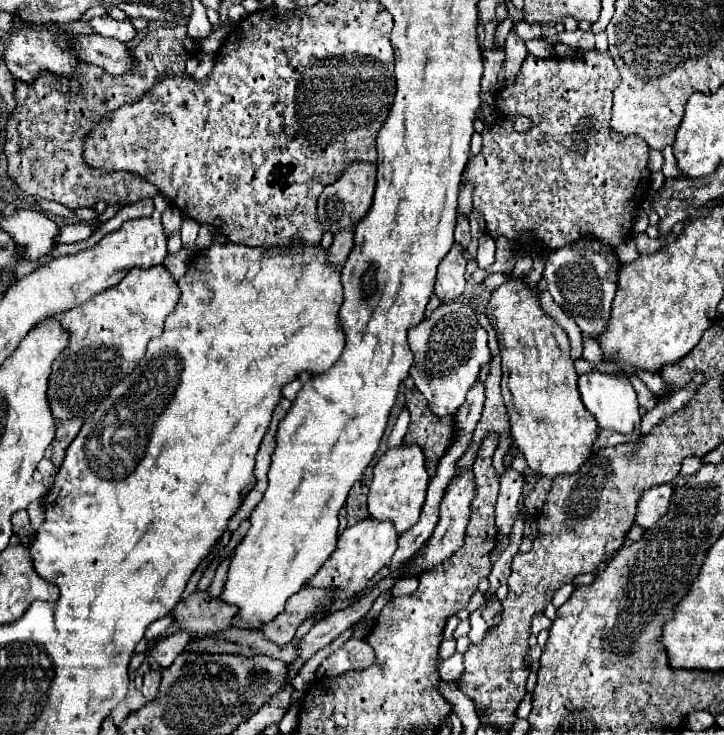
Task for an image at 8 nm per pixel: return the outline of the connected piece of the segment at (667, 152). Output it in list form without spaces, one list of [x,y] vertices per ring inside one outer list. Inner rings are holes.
[[[666,146],[662,151],[664,157],[664,164],[662,167],[662,173],[666,179],[668,178],[679,178],[681,172],[677,167],[677,161],[673,154],[672,146]]]

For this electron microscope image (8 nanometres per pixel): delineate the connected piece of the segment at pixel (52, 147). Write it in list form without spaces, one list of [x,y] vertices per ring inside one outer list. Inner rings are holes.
[[[185,26],[177,28],[155,28],[151,30],[139,46],[131,48],[137,58],[135,68],[123,76],[111,76],[93,64],[81,64],[77,74],[71,78],[57,78],[55,74],[43,74],[37,82],[15,82],[17,108],[7,124],[7,144],[5,156],[9,160],[9,176],[19,184],[23,192],[33,198],[47,198],[59,202],[71,210],[81,206],[93,206],[103,200],[107,204],[129,206],[143,198],[153,198],[157,188],[131,172],[105,172],[93,170],[83,162],[81,146],[89,130],[99,118],[121,108],[125,104],[137,102],[157,80],[159,74],[171,70],[175,74],[185,72],[185,62],[197,56],[199,42],[187,36]]]

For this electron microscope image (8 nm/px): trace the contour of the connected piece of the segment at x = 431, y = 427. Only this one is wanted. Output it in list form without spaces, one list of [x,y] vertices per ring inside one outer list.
[[[417,390],[405,392],[405,408],[411,414],[409,430],[403,438],[403,444],[417,444],[421,446],[425,454],[425,466],[429,472],[429,478],[435,476],[439,458],[445,454],[445,450],[453,444],[455,432],[453,432],[453,416],[451,418],[437,418],[427,402],[425,396]]]

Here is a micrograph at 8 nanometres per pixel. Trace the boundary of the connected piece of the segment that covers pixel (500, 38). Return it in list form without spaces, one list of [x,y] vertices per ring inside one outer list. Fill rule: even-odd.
[[[507,16],[499,26],[497,26],[497,34],[495,34],[495,40],[497,40],[497,44],[499,44],[499,48],[505,44],[505,38],[507,38],[507,34],[511,32],[511,28],[515,26],[515,20],[511,18],[511,16]]]

